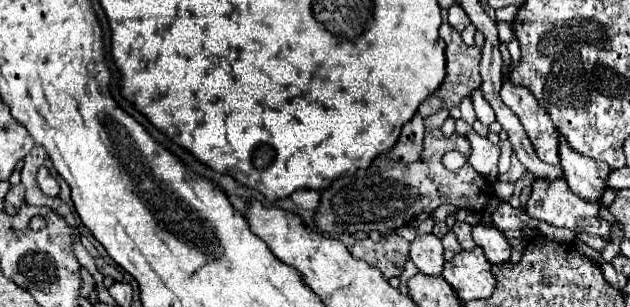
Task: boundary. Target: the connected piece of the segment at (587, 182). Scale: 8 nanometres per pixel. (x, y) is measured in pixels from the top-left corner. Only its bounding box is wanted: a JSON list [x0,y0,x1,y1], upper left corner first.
[559,134,611,202]

